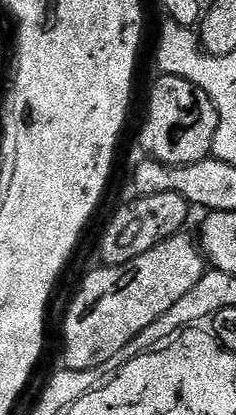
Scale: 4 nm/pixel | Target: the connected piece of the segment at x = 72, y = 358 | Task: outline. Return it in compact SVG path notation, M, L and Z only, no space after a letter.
M180 233L161 241L149 253L141 253L141 257L133 257L125 265L116 267L96 266L96 271L91 271L83 279L83 284L79 287L79 292L75 295L75 300L71 303L71 308L67 311L67 320L63 323L63 359L68 371L88 371L94 367L105 365L129 341L133 341L149 325L153 325L157 320L169 313L197 281L201 281L205 274L205 260L202 250L197 246L196 240L187 236L187 233Z

